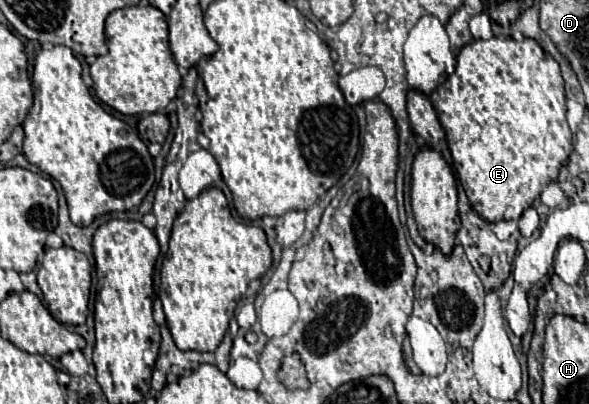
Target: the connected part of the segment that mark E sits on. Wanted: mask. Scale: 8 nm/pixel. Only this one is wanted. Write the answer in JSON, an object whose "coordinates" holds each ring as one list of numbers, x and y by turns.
{"coordinates":[[492,37,492,39,486,39,486,41,478,39,478,41,464,45,458,53,456,73,446,83,438,85,438,89,434,89,434,93,430,93,430,101,436,107,438,119,444,127,444,131,446,131,446,141,448,141,448,147,450,147,450,153,452,153,452,159,454,159,454,169,460,177,460,183,462,183,470,203,472,203,472,209,476,213,480,213,490,223,504,221,504,219,518,219,524,213,524,209,534,205,534,201,540,197,544,187,558,179,558,171,570,155,572,131,570,131,568,121,566,121,566,95,564,95,564,79,562,79,562,73,560,73,560,65,534,39,526,37,522,41,516,41,512,37]]}

